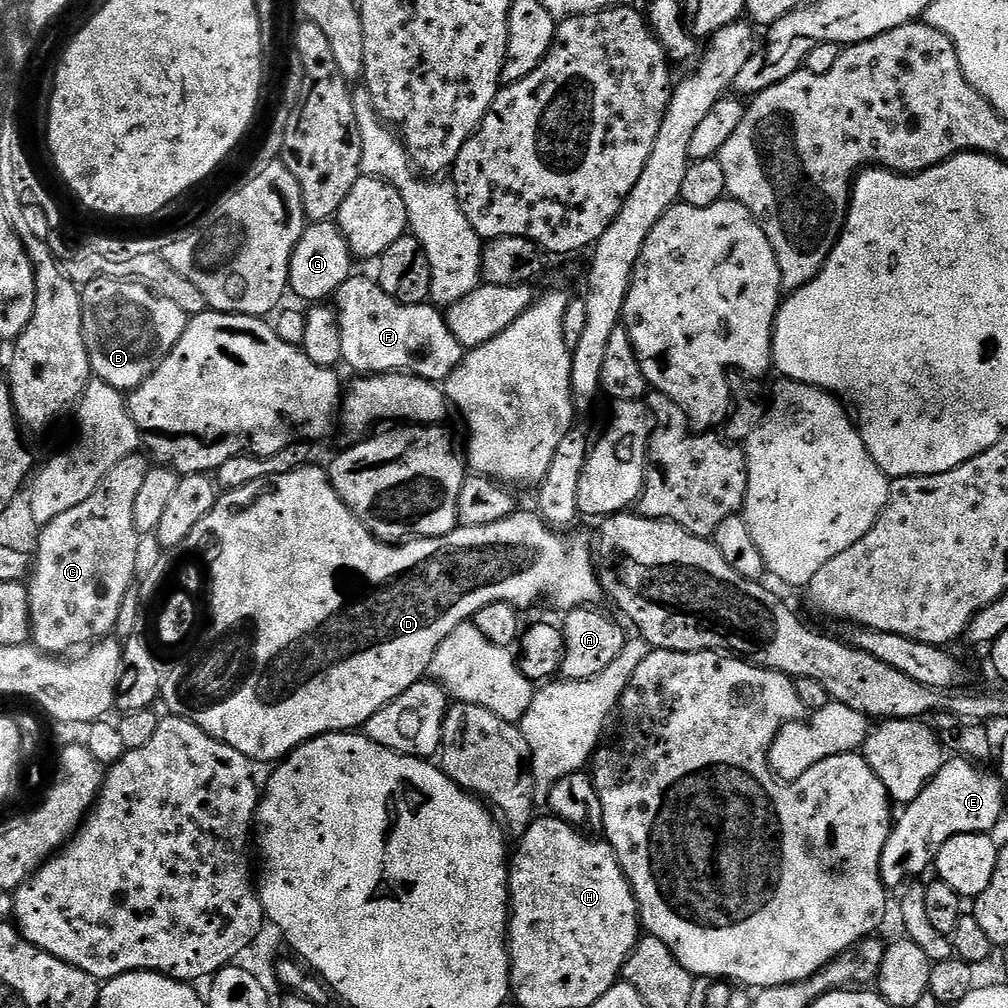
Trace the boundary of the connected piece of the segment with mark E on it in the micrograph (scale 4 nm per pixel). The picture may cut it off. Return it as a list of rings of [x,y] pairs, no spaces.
[[[948,758],[934,774],[922,794],[903,805],[904,812],[895,817],[890,838],[882,850],[880,873],[884,887],[903,889],[909,882],[920,878],[924,871],[936,862],[938,850],[958,834],[975,832],[991,833],[992,827],[1004,816],[1005,781],[995,771],[983,772],[968,758]]]

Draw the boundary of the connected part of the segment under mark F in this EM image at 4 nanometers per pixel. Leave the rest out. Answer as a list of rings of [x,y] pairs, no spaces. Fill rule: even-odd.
[[[353,274],[350,279],[342,284],[337,290],[334,297],[334,307],[340,313],[340,329],[342,330],[342,354],[344,355],[343,363],[349,364],[356,371],[356,374],[379,374],[382,372],[410,372],[421,376],[424,380],[435,380],[437,382],[447,381],[450,374],[454,374],[454,370],[463,362],[466,355],[466,349],[460,344],[458,338],[454,336],[450,326],[448,325],[447,315],[437,305],[431,302],[422,304],[403,304],[394,298],[390,298],[390,294],[386,294],[386,290],[382,290],[382,286],[375,279],[372,280],[368,276],[360,276]]]

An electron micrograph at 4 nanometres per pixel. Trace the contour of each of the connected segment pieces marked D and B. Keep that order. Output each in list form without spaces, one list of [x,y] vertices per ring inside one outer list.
[[[305,466],[303,468],[295,468],[290,474],[282,474],[281,476],[271,477],[263,485],[264,493],[253,502],[249,508],[244,508],[241,512],[236,512],[236,499],[238,499],[235,492],[224,492],[223,495],[217,499],[216,505],[210,510],[210,514],[206,514],[206,518],[202,518],[202,522],[198,522],[198,526],[194,526],[194,530],[190,534],[190,538],[186,538],[188,544],[192,544],[192,548],[196,548],[196,544],[200,544],[200,548],[204,548],[204,552],[212,552],[212,566],[213,575],[216,576],[216,605],[217,615],[224,612],[224,616],[232,616],[232,612],[240,612],[240,604],[244,604],[244,612],[256,612],[256,616],[260,616],[260,668],[256,668],[256,676],[249,680],[247,688],[244,692],[240,692],[240,696],[236,696],[236,700],[228,700],[228,704],[224,704],[224,708],[212,708],[212,712],[208,712],[208,716],[200,716],[200,721],[196,723],[199,728],[206,734],[210,734],[215,740],[220,740],[226,746],[234,746],[234,750],[238,750],[238,754],[246,754],[246,758],[253,762],[259,760],[272,760],[271,762],[279,762],[288,755],[289,752],[299,748],[300,745],[305,744],[307,740],[311,740],[314,736],[324,736],[327,732],[347,732],[349,730],[363,729],[364,725],[368,723],[368,719],[374,714],[378,714],[378,710],[382,710],[394,698],[398,698],[406,690],[410,690],[410,686],[420,683],[425,679],[430,662],[434,658],[434,650],[438,650],[438,646],[442,642],[442,638],[446,638],[452,633],[460,624],[467,624],[477,614],[478,610],[482,610],[482,606],[490,606],[494,602],[506,602],[512,604],[517,610],[525,610],[531,604],[536,604],[540,599],[549,600],[556,608],[564,608],[563,610],[571,610],[574,608],[586,608],[589,606],[599,605],[602,597],[602,585],[597,572],[592,564],[588,561],[588,540],[584,536],[563,536],[563,531],[557,530],[553,525],[549,524],[543,516],[537,514],[535,511],[523,512],[517,510],[511,516],[502,518],[502,522],[494,522],[490,526],[474,526],[473,528],[466,528],[457,526],[453,532],[445,536],[435,536],[429,540],[423,538],[413,538],[407,542],[401,542],[397,545],[389,544],[386,540],[377,540],[374,533],[365,526],[356,515],[349,510],[346,502],[334,490],[329,473],[324,472],[320,468],[312,468],[313,466]]]
[[[103,278],[83,285],[81,312],[92,375],[121,394],[142,386],[154,374],[157,364],[182,338],[190,319],[170,298],[155,296],[145,284]]]

